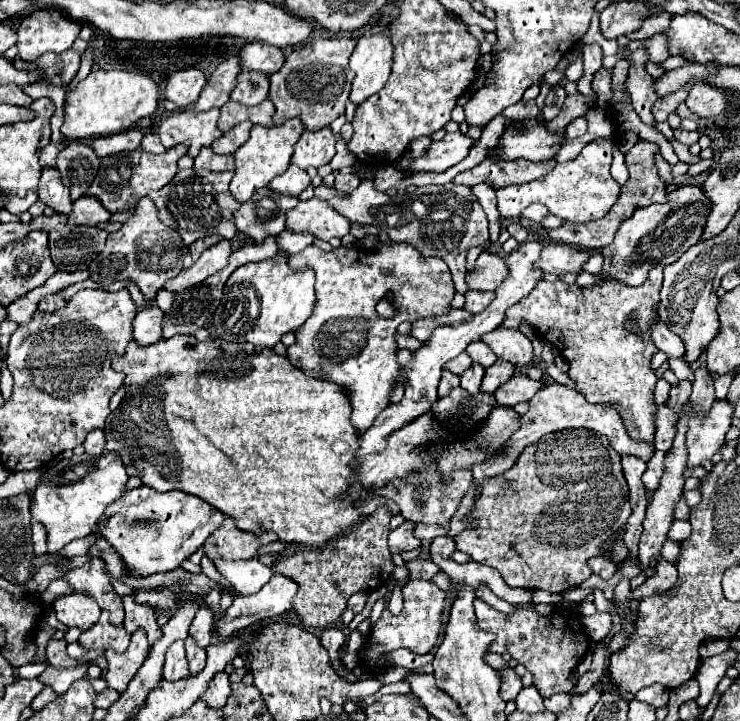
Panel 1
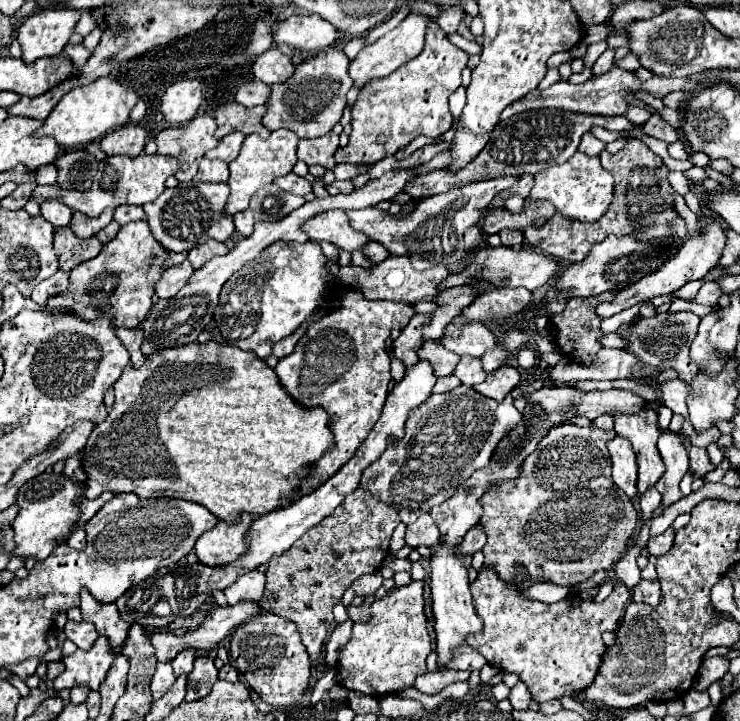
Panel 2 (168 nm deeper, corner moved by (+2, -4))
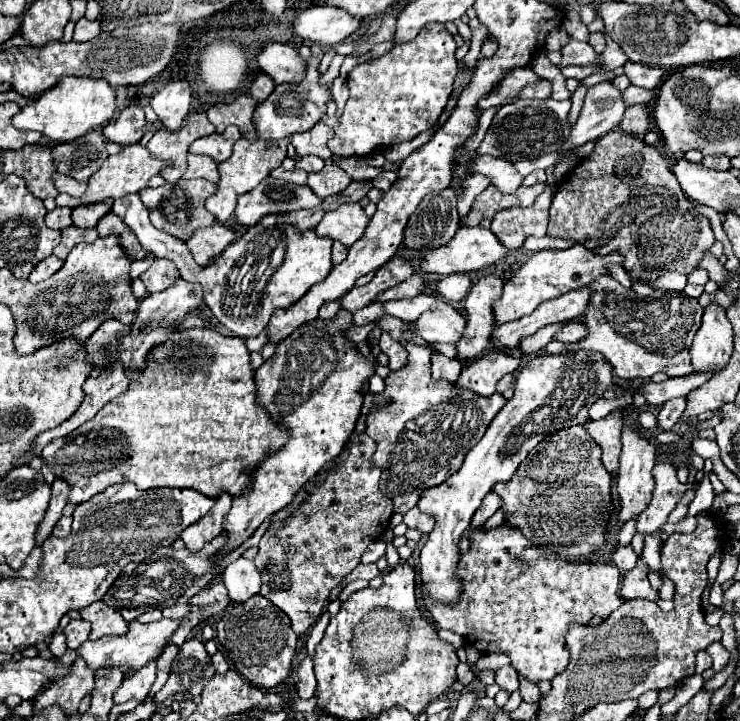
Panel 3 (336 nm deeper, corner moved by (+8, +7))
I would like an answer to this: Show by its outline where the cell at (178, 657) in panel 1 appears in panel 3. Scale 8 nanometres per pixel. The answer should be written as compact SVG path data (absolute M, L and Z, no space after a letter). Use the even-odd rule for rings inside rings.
M150 661L142 669L134 671L130 677L124 679L124 683L114 693L114 703L126 703L128 699L146 699L152 683L156 679L156 663Z

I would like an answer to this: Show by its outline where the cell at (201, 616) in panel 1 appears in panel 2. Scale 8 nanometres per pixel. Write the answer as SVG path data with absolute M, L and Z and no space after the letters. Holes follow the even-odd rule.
M184 648L182 652L178 652L176 658L172 660L174 674L176 674L176 676L180 676L180 674L190 674L194 660L196 660L196 650L194 650L194 648Z

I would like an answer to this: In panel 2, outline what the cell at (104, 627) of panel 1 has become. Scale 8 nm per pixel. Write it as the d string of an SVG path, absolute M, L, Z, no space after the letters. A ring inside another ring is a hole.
M100 636L88 652L78 648L74 654L62 660L66 664L66 670L54 680L54 690L74 688L78 684L86 684L90 690L98 690L114 658L116 658L116 652L112 652L112 646L108 644L108 640Z

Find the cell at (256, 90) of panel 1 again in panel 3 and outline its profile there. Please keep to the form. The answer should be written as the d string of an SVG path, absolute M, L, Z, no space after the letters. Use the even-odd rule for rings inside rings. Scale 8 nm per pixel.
M260 73L260 75L256 77L256 81L252 83L252 87L250 87L250 95L252 95L256 101L264 101L264 99L274 91L274 87L276 87L276 83L270 79L270 75Z

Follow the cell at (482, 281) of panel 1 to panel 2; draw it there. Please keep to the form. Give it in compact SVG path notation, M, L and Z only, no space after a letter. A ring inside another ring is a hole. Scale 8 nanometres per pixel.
M388 256L384 262L374 264L372 268L362 268L362 266L342 266L339 272L334 276L336 286L348 286L351 281L360 284L364 296L368 300L390 300L390 302L406 302L406 304L414 304L420 300L436 300L436 296L440 296L440 282L450 276L450 272L444 268L430 268L424 272L418 272L412 268L408 258L400 258L400 256Z

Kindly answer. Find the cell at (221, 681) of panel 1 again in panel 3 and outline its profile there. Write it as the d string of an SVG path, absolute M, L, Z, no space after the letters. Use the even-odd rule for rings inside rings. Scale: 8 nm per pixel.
M188 639L180 645L180 653L174 659L170 677L162 691L156 695L156 701L166 701L174 693L192 693L198 697L204 685L214 677L216 669L210 661L210 655L204 649L200 639Z

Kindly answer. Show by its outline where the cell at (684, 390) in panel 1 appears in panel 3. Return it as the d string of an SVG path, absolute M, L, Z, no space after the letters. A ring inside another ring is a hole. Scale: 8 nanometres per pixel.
M678 397L678 399L670 399L668 403L662 405L660 413L658 413L658 427L662 431L670 431L672 427L676 427L676 423L680 421L684 409L686 409L688 399L686 397Z

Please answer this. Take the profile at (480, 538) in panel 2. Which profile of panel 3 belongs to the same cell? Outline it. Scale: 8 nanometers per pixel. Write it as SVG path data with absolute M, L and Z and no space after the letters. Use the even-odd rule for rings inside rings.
M490 491L486 497L484 497L484 501L482 501L480 509L474 513L472 527L480 527L480 525L484 525L484 523L486 523L486 519L494 515L494 513L496 513L500 507L502 507L500 497L498 497L494 491Z

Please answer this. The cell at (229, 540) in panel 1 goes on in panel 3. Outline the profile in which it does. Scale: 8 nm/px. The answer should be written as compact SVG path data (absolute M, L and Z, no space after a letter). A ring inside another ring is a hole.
M220 493L214 507L210 509L210 513L180 533L180 539L186 543L186 547L190 551L200 551L204 547L204 543L212 541L214 537L218 537L222 533L222 519L230 511L230 505L232 505L232 495Z

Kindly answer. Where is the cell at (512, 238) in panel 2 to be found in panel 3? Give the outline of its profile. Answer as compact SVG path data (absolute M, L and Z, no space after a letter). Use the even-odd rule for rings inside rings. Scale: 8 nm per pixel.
M546 187L531 207L514 207L506 211L498 211L492 217L492 233L498 237L498 241L514 251L520 249L526 241L526 237L544 237L547 235L548 209L552 203L554 189Z

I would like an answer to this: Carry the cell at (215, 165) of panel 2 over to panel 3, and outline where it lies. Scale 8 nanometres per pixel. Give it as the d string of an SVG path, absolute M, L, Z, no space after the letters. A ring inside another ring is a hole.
M188 155L188 167L184 179L206 179L214 185L218 183L218 163L206 155Z

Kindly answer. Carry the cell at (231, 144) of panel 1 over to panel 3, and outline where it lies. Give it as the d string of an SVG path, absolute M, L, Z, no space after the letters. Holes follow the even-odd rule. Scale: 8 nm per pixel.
M230 125L226 127L224 133L212 133L210 137L202 137L202 139L196 139L192 145L190 145L190 153L194 155L208 155L212 157L214 161L222 161L222 159L228 159L232 155L232 145L240 139L240 131L236 125Z

